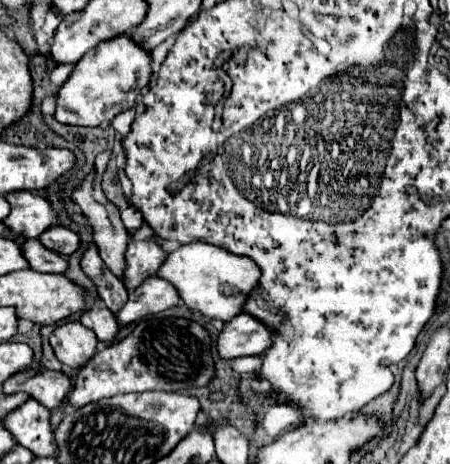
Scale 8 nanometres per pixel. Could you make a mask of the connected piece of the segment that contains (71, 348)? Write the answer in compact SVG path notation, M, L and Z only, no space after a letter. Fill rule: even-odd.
M65 322L53 330L49 342L59 362L79 368L95 354L97 336L79 322Z

